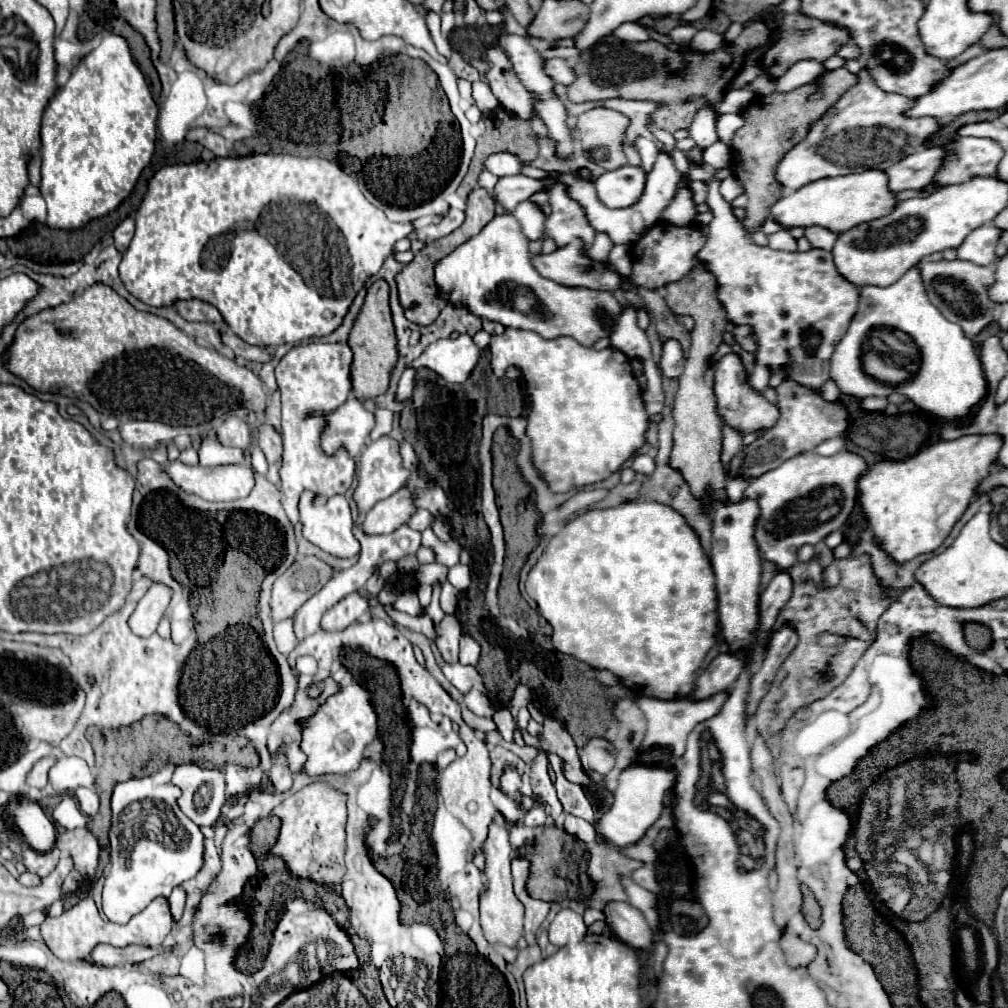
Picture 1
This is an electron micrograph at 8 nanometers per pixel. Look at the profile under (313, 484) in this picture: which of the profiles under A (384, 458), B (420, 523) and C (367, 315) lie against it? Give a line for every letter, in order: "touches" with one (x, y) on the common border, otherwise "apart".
A: touches (356, 469)
B: apart
C: touches (351, 366)

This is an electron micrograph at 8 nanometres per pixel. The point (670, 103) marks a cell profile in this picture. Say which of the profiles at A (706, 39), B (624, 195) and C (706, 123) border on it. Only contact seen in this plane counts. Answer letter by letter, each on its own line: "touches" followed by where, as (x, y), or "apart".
A: touches (705, 51)
B: apart
C: touches (699, 111)

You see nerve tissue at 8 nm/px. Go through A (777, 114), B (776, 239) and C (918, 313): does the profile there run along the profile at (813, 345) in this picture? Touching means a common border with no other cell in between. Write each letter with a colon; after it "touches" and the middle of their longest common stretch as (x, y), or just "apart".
A: touches (743, 227)
B: touches (781, 250)
C: touches (851, 319)

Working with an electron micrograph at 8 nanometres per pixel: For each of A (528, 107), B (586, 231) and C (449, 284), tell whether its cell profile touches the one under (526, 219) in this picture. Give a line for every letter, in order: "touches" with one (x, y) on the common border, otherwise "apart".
A: apart
B: touches (543, 227)
C: touches (521, 228)

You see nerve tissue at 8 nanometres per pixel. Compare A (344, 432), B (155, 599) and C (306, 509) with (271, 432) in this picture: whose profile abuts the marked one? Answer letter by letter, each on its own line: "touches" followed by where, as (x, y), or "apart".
A: apart
B: apart
C: apart

